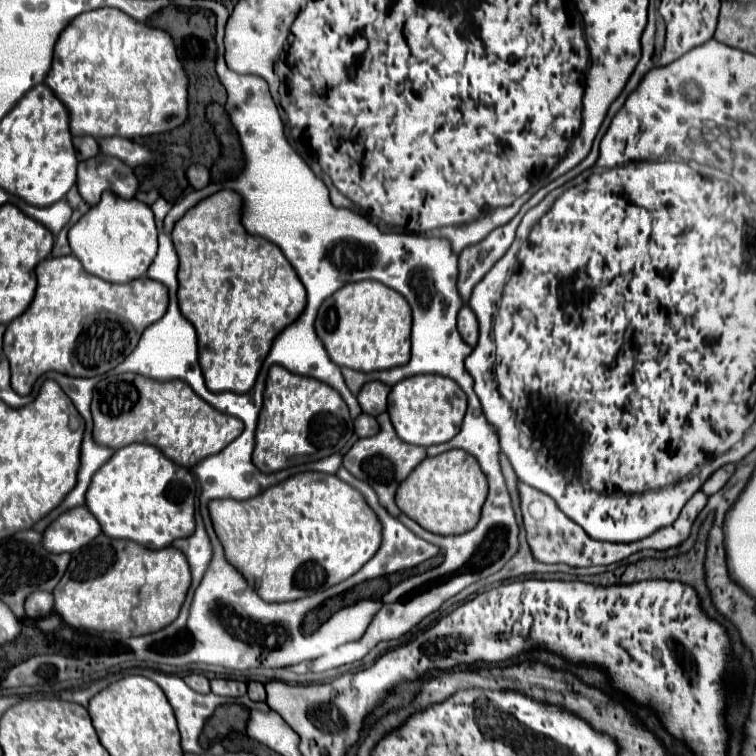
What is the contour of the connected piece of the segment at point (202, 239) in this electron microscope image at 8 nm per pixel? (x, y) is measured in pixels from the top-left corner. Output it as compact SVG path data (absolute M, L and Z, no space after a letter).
M221 189L191 207L173 227L173 245L179 255L177 303L187 321L197 331L199 365L209 391L247 393L275 335L293 323L305 307L305 287L281 249L259 235L249 235L241 225L241 197L231 189Z

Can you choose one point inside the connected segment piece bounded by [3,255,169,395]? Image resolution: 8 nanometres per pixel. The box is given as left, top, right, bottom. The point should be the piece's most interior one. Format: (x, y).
(78, 324)

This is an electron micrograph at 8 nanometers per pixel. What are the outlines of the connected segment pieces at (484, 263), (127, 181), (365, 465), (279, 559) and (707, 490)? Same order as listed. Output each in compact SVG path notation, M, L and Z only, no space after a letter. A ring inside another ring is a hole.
M549 187L537 191L523 207L521 211L503 227L497 227L495 231L491 231L483 241L467 247L465 251L461 251L459 255L459 279L457 279L457 289L459 295L463 299L463 303L469 301L475 285L485 277L485 273L505 255L505 251L511 247L513 239L515 239L515 229L519 225L519 221L523 219L523 215L535 207L545 195L549 193Z
M99 153L79 163L77 189L89 205L97 205L105 189L113 191L123 199L131 199L137 191L137 177L133 169L123 165L123 161L119 161L117 157Z
M381 413L377 417L377 423L379 423L379 433L373 435L373 437L365 437L365 439L359 439L345 455L343 455L343 467L355 475L357 479L361 481L367 481L373 491L377 493L381 505L393 515L397 517L401 511L397 509L395 505L395 491L397 491L397 485L425 459L425 447L417 447L417 445L409 445L405 441L401 441L389 421L389 415L387 413Z
M297 473L253 499L209 503L225 559L267 603L295 601L357 573L381 545L381 525L359 491L335 475Z
M723 465L721 469L717 469L717 473L713 473L713 477L709 477L709 481L705 481L705 485L701 487L701 491L705 493L705 495L713 495L713 493L717 493L725 483L727 483L727 479L731 477L731 473L735 471L735 465Z

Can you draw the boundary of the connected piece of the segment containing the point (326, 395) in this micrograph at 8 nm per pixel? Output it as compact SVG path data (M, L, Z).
M279 365L269 369L253 449L253 465L263 469L261 473L275 473L277 469L285 469L291 457L305 455L311 459L323 459L327 455L339 453L351 437L353 419L345 401L333 387L313 377L289 373Z

